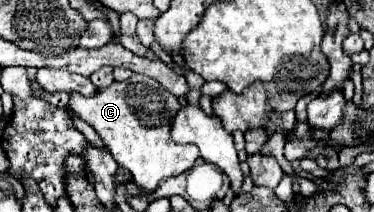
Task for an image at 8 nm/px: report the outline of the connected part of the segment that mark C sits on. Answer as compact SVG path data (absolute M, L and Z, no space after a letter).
M133 74L129 80L113 82L93 96L69 92L69 106L81 120L95 128L115 162L127 168L133 174L133 182L145 192L157 190L159 182L169 176L187 172L199 158L195 146L181 146L171 140L171 116L179 110L179 100L149 76Z

